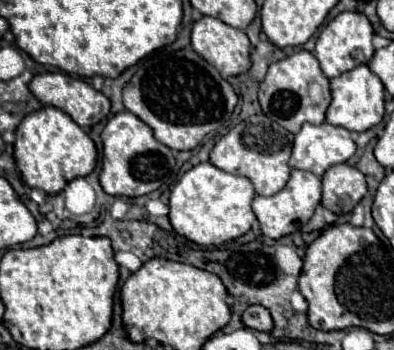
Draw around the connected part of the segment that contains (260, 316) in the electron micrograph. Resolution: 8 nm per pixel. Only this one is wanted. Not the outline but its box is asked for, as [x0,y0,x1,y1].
[242,306,272,332]

